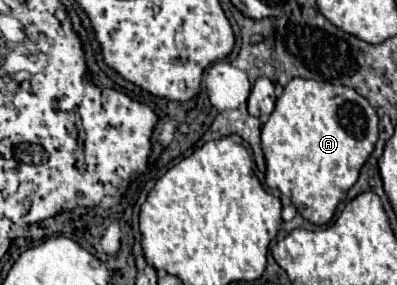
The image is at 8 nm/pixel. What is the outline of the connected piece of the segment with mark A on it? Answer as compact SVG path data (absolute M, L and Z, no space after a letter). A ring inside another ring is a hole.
M294 78L292 82L286 84L284 94L276 100L274 112L262 126L261 144L266 158L264 182L268 188L280 190L284 196L288 196L296 206L296 210L308 222L324 226L330 222L338 204L346 198L348 190L358 180L360 168L372 154L376 140L378 140L378 114L364 96L346 86Z

